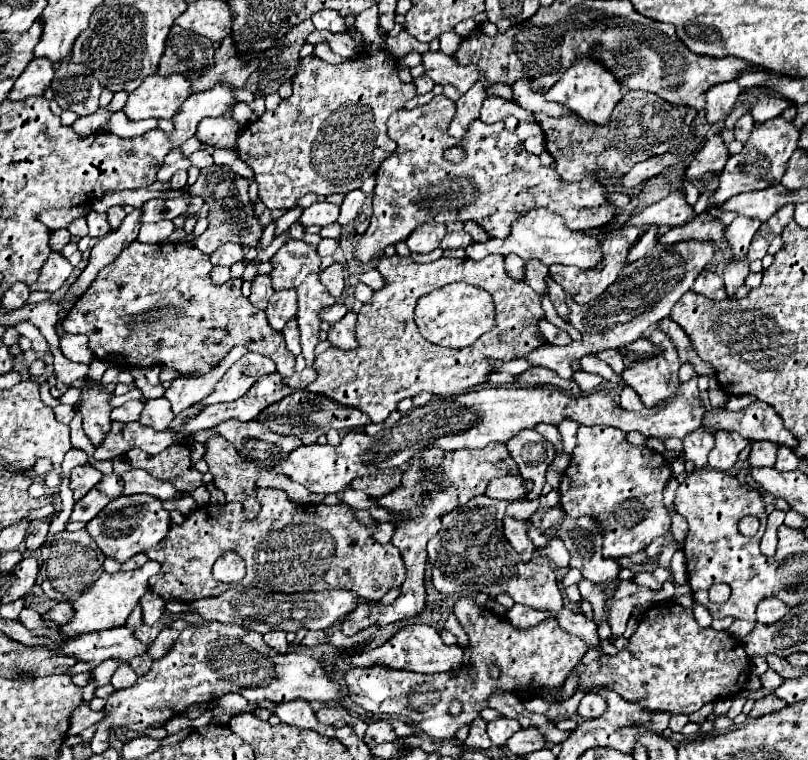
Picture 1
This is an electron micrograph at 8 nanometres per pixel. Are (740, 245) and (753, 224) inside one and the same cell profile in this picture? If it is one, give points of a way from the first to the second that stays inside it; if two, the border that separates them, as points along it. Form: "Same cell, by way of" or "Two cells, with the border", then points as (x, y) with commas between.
Same cell, by way of (738, 244)

